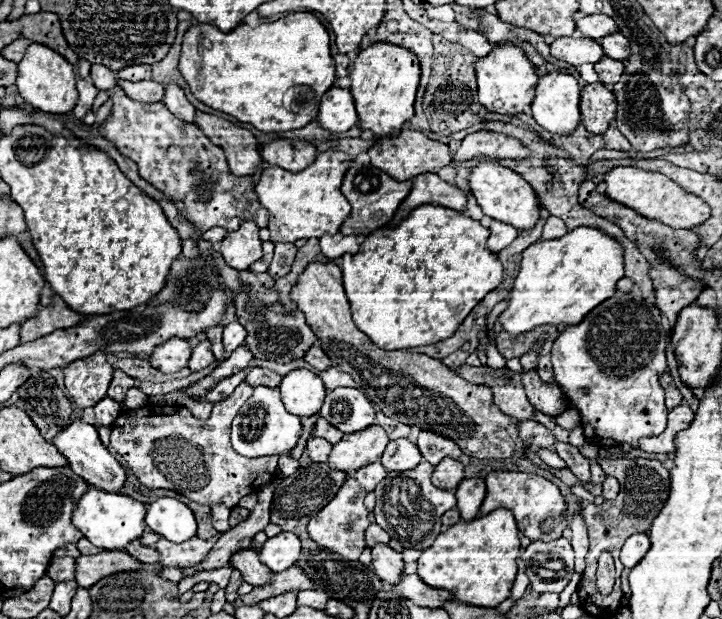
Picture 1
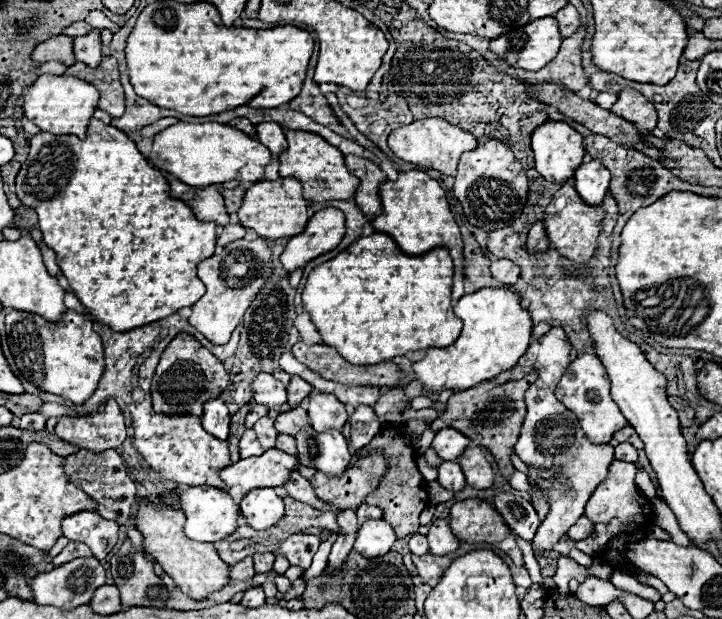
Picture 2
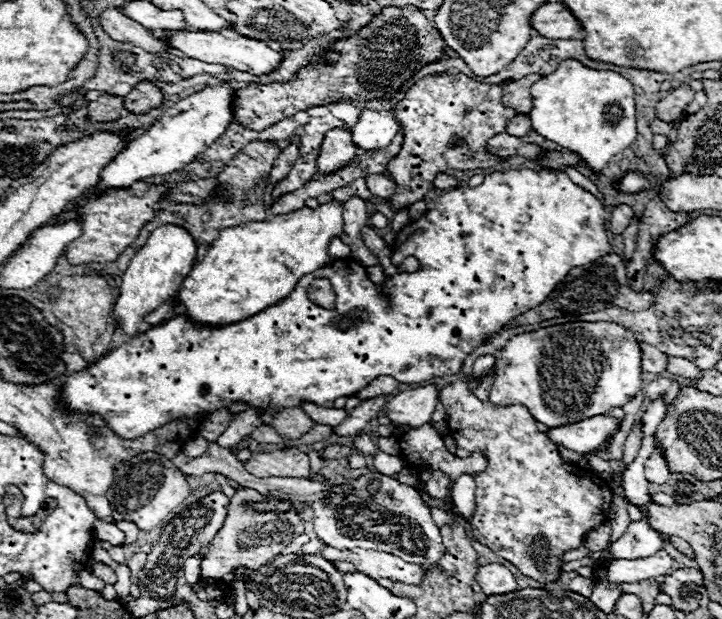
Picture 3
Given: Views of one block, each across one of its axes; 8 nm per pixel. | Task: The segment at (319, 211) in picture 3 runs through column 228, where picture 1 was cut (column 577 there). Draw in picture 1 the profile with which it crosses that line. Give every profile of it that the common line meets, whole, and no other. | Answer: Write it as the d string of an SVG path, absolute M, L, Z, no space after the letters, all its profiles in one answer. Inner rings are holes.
M578 228L568 232L556 240L542 240L524 250L524 258L520 264L520 272L516 276L512 298L508 308L500 314L502 330L510 332L512 336L520 336L536 326L544 324L578 324L584 320L588 310L596 308L600 302L610 298L616 292L616 282L624 276L624 248L602 230L596 228Z

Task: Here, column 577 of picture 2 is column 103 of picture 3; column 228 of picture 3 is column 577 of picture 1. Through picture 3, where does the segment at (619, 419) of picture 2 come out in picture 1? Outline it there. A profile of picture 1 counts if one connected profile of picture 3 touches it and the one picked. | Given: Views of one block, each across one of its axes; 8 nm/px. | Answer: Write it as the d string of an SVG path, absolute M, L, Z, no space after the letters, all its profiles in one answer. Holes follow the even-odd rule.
M616 292L612 298L604 300L604 302L602 302L600 306L596 306L580 324L568 326L568 328L556 338L556 342L554 342L554 346L552 346L554 378L556 378L558 386L564 390L564 394L566 394L572 402L576 402L576 406L578 406L578 410L580 410L580 418L582 418L582 428L584 428L586 440L590 440L590 442L594 442L594 444L598 444L598 446L618 446L620 442L628 442L628 444L636 446L640 438L644 438L644 436L658 436L658 434L664 432L668 408L664 406L664 390L662 390L662 386L658 384L660 374L666 370L666 354L664 354L664 350L666 350L666 332L664 332L662 326L660 326L660 312L658 312L658 308L656 308L654 304L648 304L648 302L642 300L642 298L632 298L630 294L622 294L622 292Z

